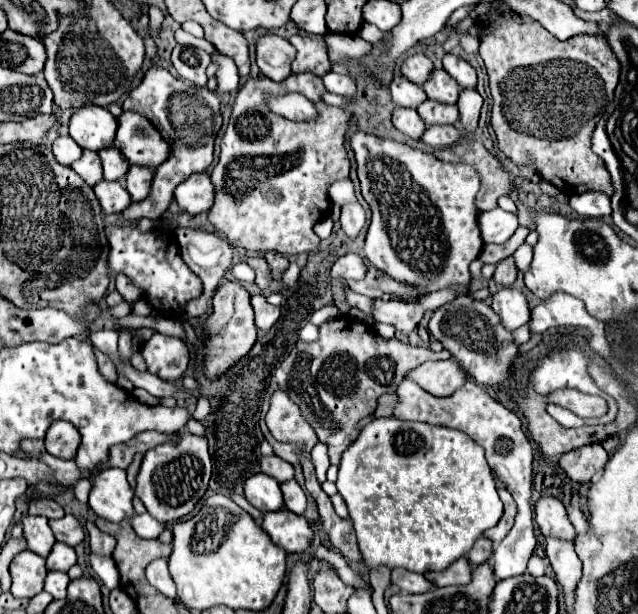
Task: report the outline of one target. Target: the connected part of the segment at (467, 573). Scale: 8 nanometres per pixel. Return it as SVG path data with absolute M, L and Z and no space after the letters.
M467 558L453 562L445 572L429 572L425 578L435 586L451 586L451 584L469 584L471 582L471 564Z

